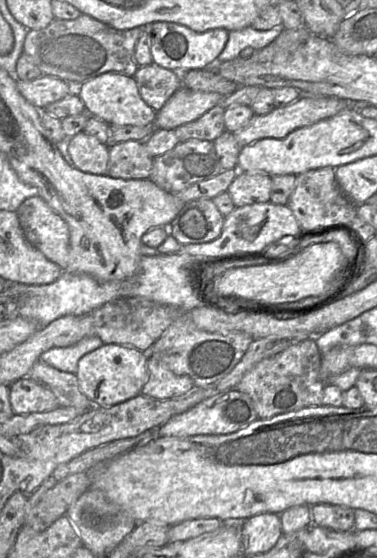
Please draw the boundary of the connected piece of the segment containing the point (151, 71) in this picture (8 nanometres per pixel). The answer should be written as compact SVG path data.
M154 63L139 66L133 78L144 102L156 112L183 86L182 74Z

